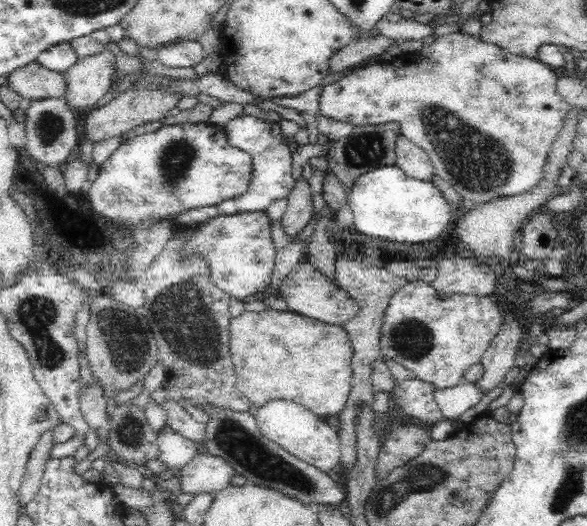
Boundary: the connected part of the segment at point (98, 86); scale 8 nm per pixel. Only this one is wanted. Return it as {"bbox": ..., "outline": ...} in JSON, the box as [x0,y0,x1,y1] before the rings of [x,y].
{"bbox":[64,47,115,115],"outline":[[[108,47],[95,53],[95,56],[84,57],[73,63],[64,73],[67,83],[67,93],[64,97],[71,110],[83,115],[87,110],[93,110],[99,99],[111,89],[111,76],[115,72],[115,56]]]}

